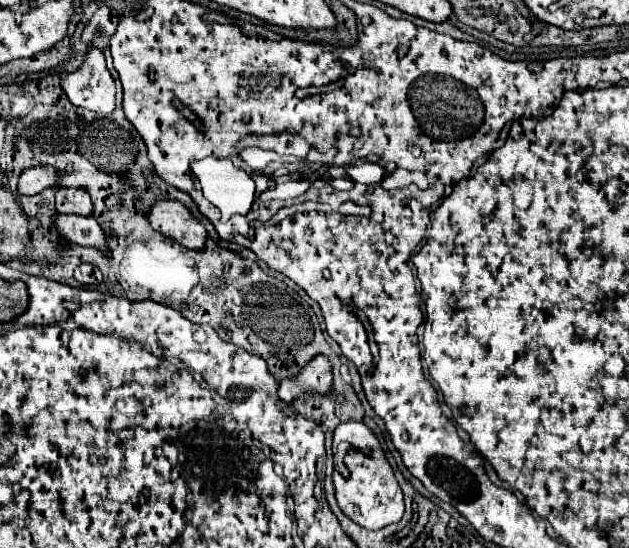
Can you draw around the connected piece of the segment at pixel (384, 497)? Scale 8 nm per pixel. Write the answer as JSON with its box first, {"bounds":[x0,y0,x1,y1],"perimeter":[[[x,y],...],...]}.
{"bounds":[333,421,405,531],"perimeter":[[[345,421],[335,429],[333,449],[337,449],[337,445],[343,441],[349,445],[347,455],[343,459],[347,473],[341,473],[339,469],[333,473],[339,509],[357,525],[361,525],[365,529],[373,529],[373,531],[383,529],[391,523],[397,523],[405,511],[403,493],[401,493],[401,487],[393,475],[393,469],[379,445],[375,433],[363,423]]]}

